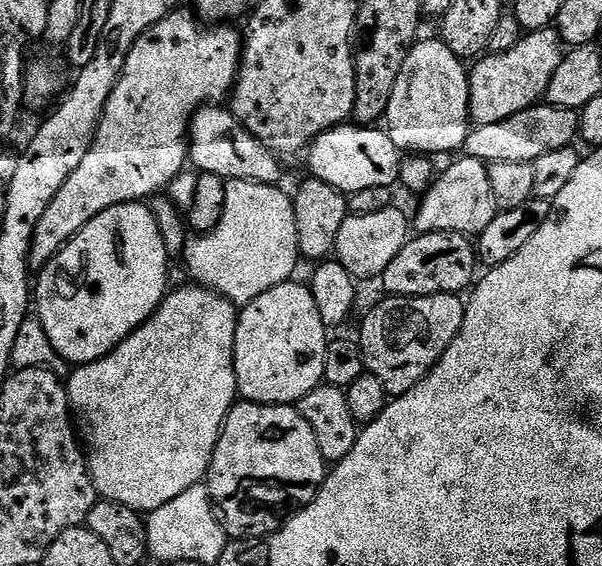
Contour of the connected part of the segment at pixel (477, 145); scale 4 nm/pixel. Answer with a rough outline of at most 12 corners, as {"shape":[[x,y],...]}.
{"shape":[[539,103],[471,130],[462,151],[532,162],[571,146],[577,112]]}

